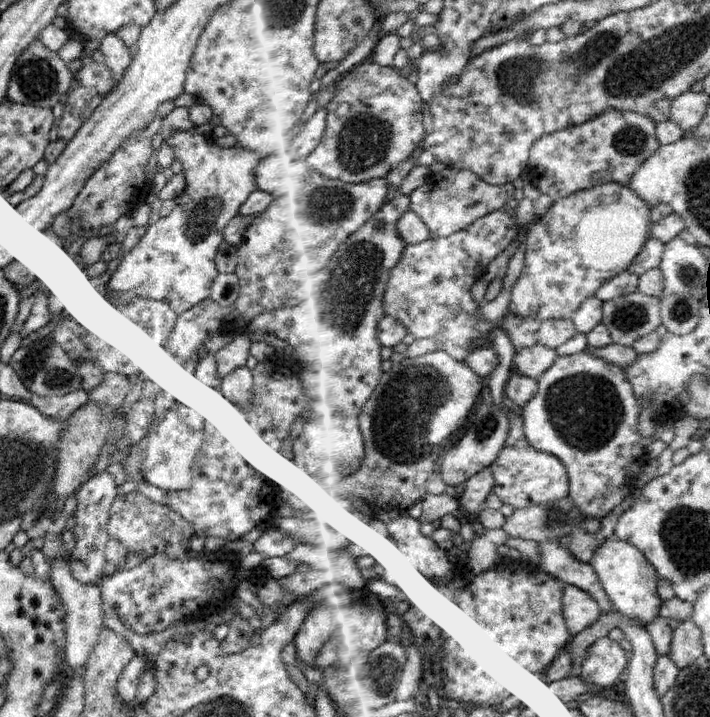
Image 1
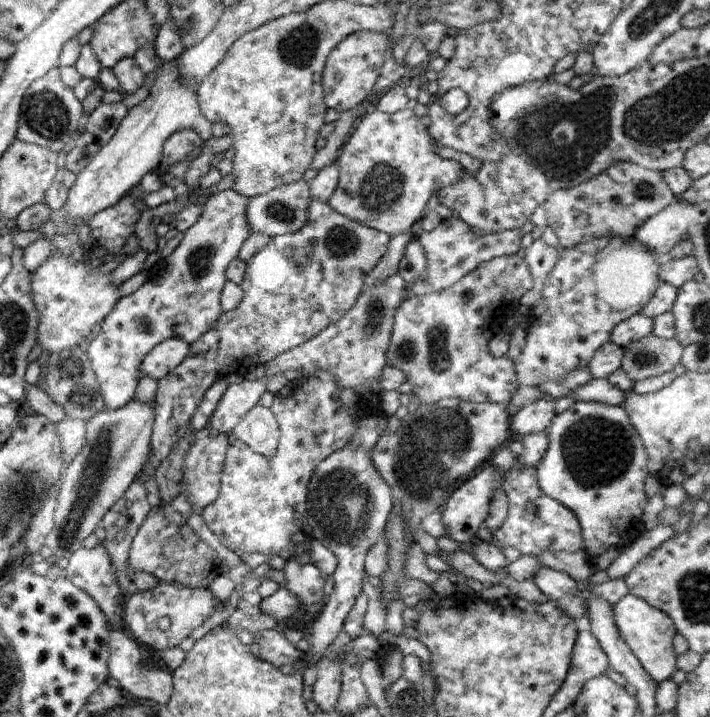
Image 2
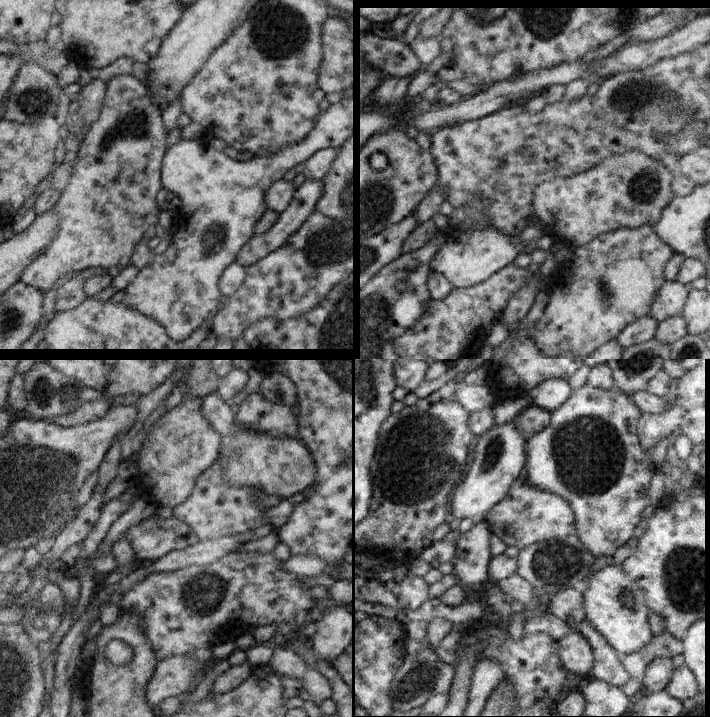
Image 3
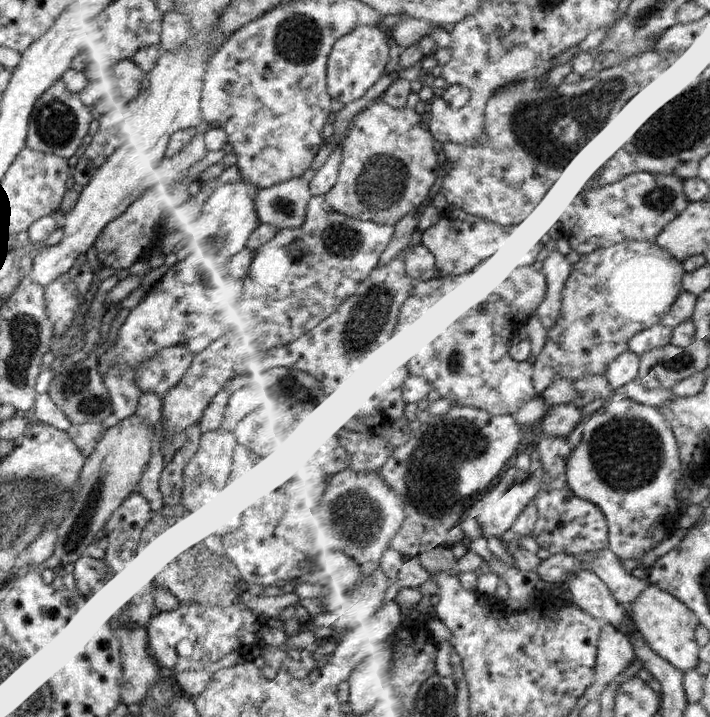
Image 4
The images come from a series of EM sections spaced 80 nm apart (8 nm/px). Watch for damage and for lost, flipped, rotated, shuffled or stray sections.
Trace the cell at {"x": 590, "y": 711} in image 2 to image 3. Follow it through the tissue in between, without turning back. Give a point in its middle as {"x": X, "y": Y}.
{"x": 605, "y": 704}

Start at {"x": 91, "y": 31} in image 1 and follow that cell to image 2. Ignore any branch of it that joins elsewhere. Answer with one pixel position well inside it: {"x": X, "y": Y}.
{"x": 118, "y": 35}

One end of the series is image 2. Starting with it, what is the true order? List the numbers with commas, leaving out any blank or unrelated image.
2, 4, 1, 3

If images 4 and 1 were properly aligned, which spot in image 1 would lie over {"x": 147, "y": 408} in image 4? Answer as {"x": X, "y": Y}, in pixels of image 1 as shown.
{"x": 117, "y": 384}

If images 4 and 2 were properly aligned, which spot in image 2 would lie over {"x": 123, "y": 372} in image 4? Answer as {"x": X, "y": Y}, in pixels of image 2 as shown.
{"x": 113, "y": 362}

